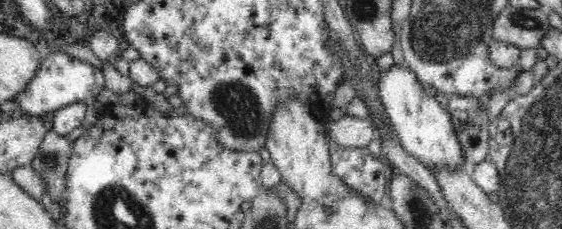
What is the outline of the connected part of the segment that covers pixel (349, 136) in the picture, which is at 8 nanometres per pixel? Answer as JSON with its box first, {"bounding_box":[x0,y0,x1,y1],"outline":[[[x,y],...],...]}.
{"bounding_box":[327,117,374,147],"outline":[[[342,117],[327,127],[331,142],[339,147],[367,147],[374,139],[374,127],[369,120]]]}

